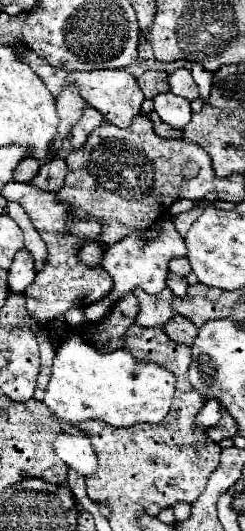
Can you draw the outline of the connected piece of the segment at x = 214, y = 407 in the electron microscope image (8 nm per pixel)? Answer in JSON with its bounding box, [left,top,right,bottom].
[196,400,220,430]

